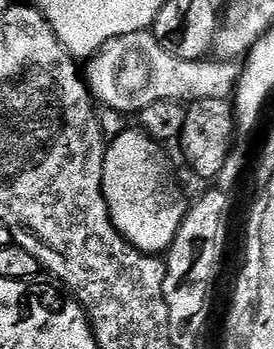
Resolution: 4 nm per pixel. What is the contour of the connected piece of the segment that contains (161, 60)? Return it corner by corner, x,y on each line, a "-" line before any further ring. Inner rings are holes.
145,30
107,40
87,61
82,75
89,92
101,105
104,103
116,112
138,114
146,110
146,106
154,106
154,102
195,102
206,98
228,100
236,91
241,71
236,60
178,58
166,51
151,31

